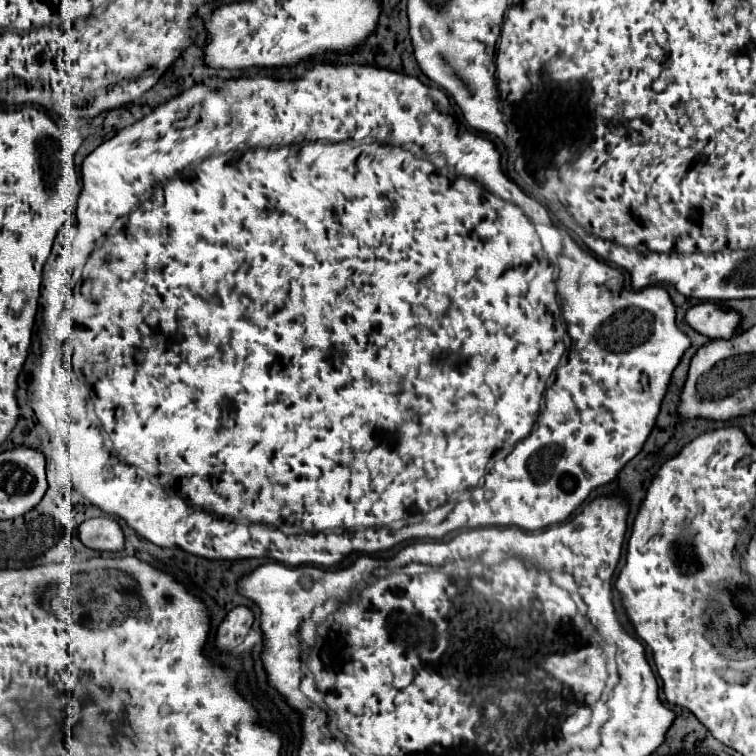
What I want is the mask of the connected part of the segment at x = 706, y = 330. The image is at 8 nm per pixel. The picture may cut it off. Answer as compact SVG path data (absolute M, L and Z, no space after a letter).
M700 303L686 313L686 321L694 331L710 339L730 339L738 327L738 313L724 311L714 303Z

